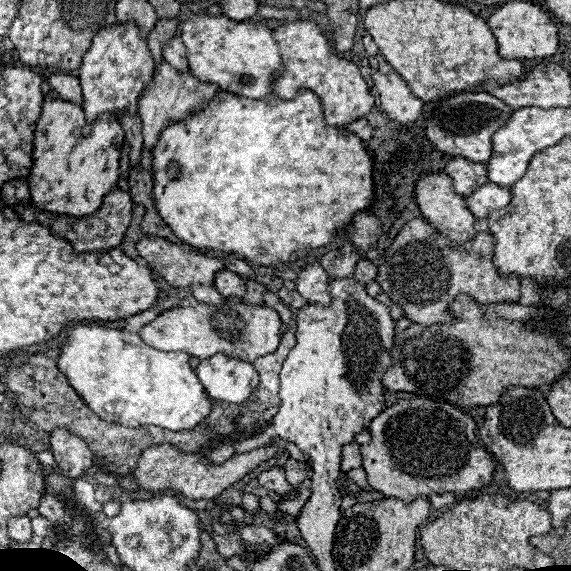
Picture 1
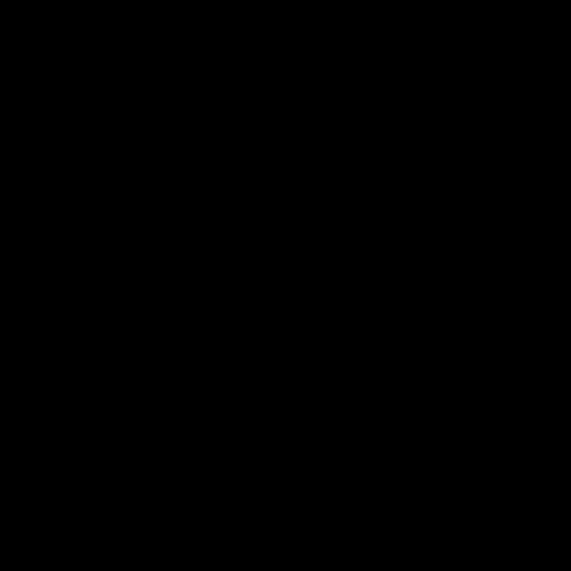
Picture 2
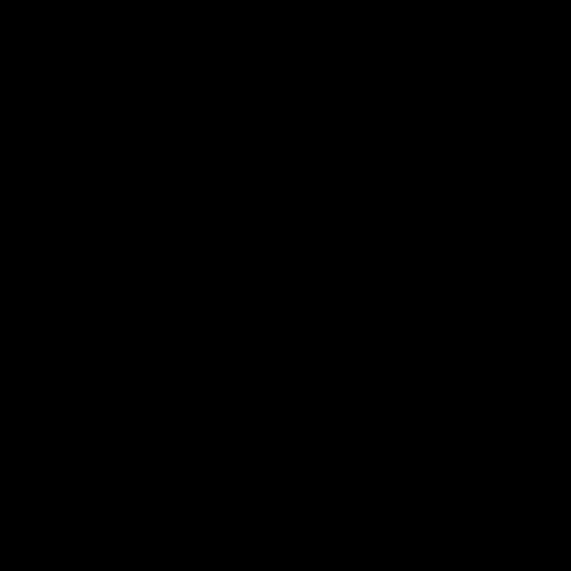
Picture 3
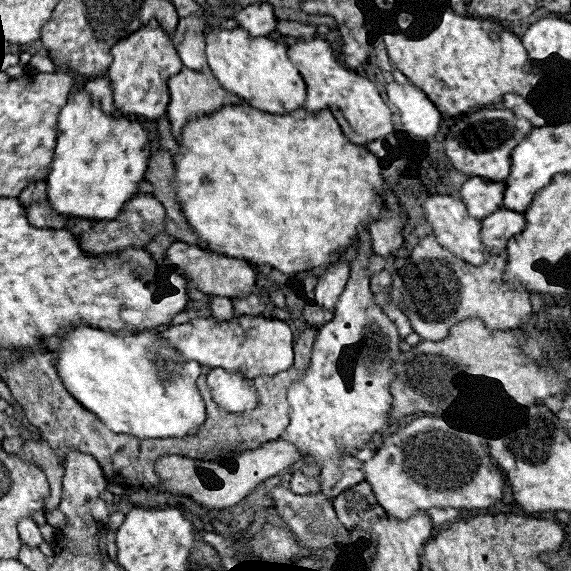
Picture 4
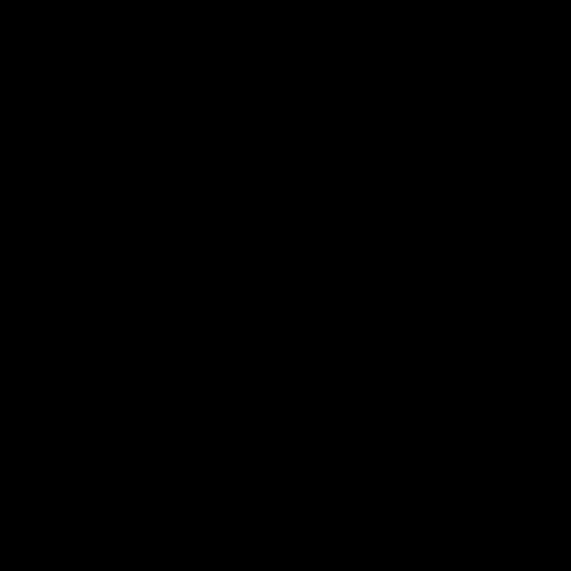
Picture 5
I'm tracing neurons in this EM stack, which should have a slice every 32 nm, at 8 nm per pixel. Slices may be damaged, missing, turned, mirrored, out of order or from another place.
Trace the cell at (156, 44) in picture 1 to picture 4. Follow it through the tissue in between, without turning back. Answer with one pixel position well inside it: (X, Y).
(189, 24)

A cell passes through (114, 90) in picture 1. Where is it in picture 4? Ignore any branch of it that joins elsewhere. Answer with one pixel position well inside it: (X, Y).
(141, 68)

